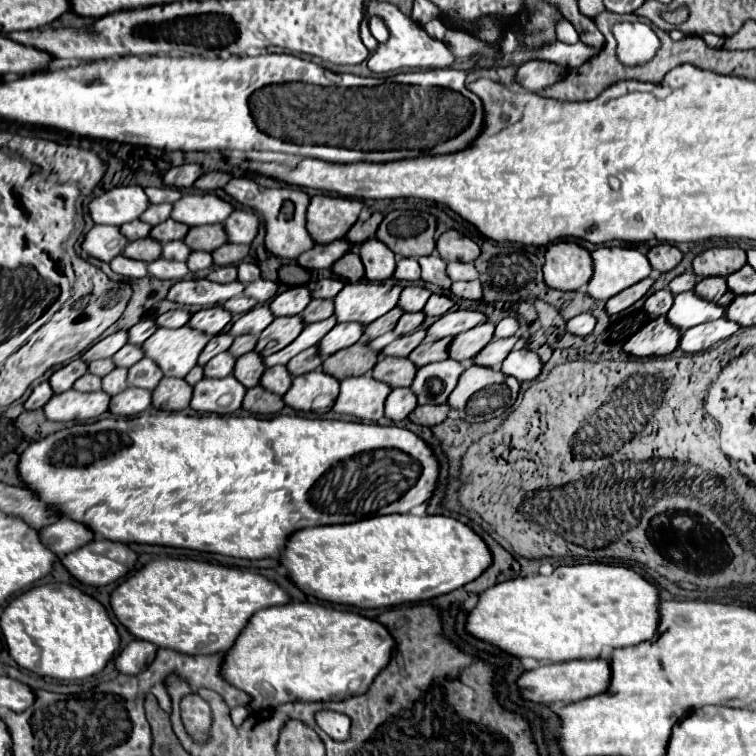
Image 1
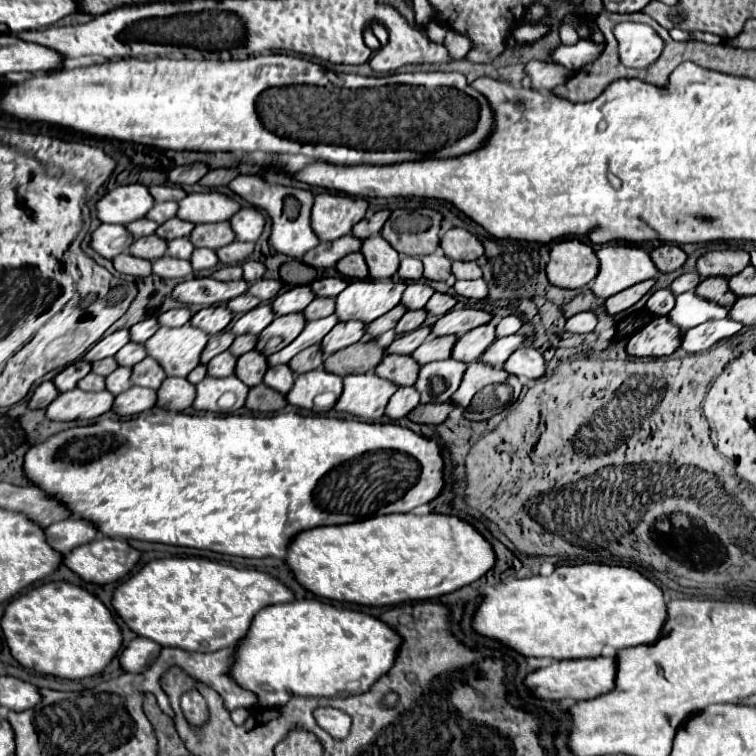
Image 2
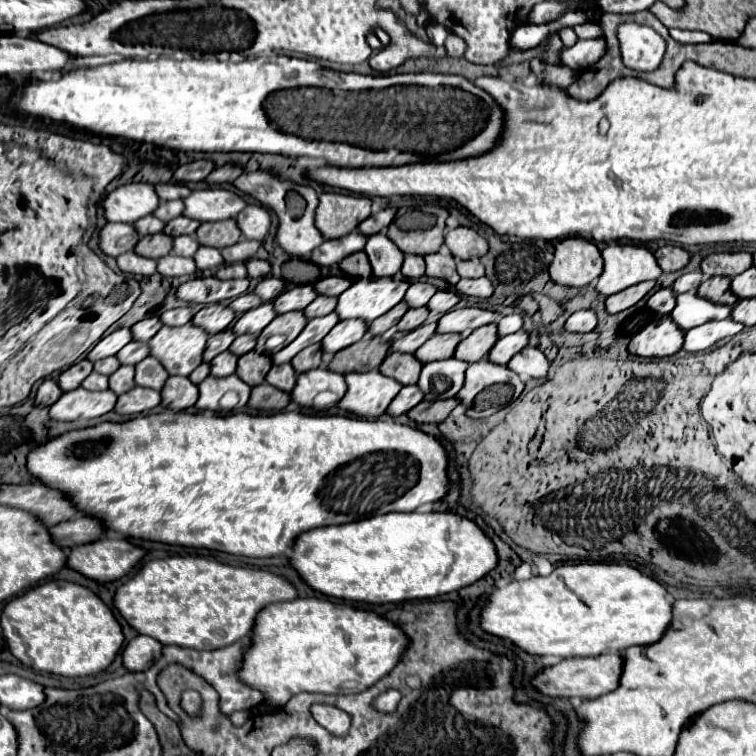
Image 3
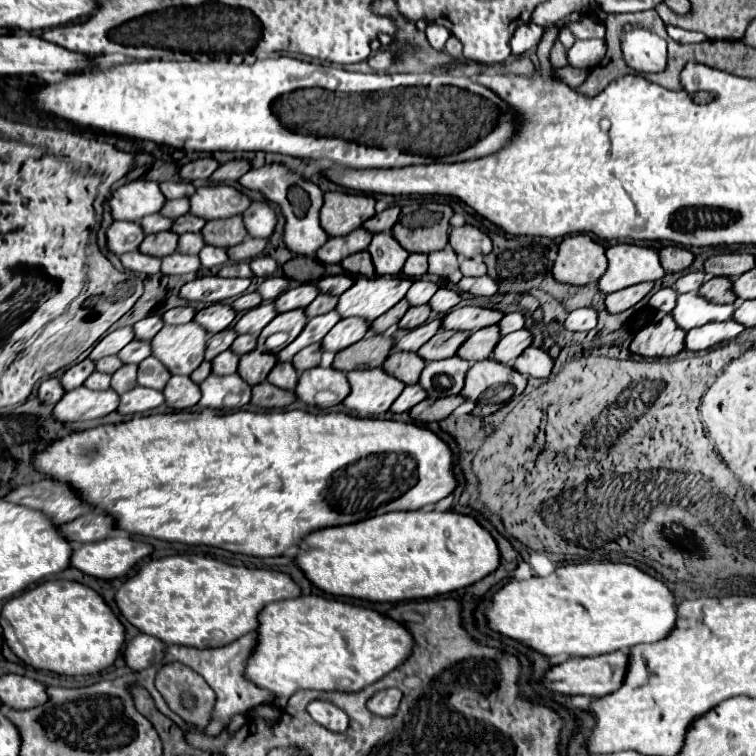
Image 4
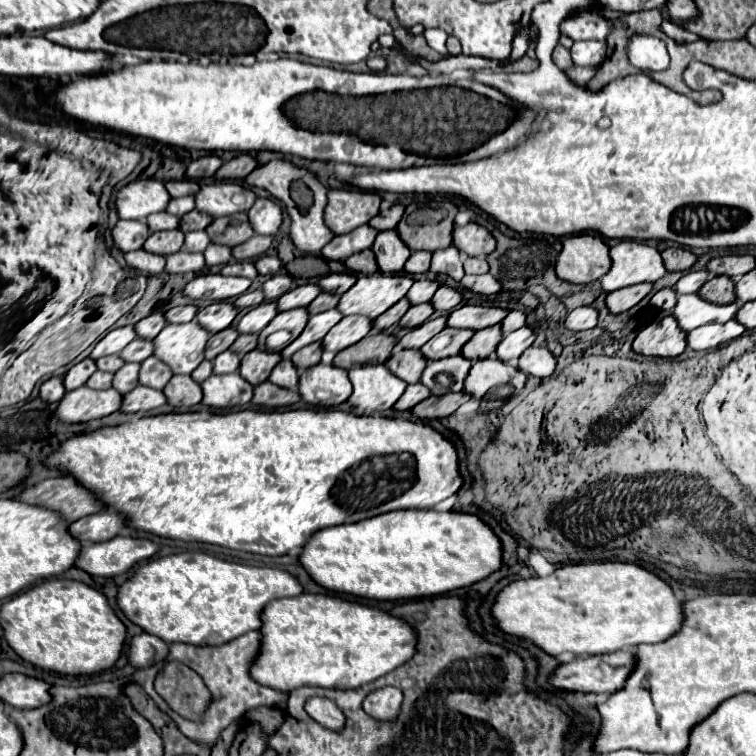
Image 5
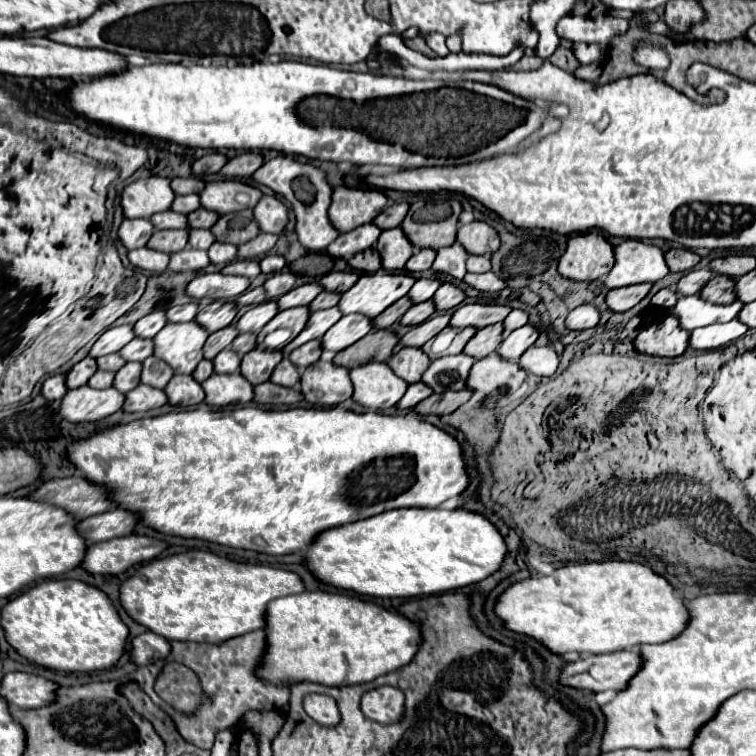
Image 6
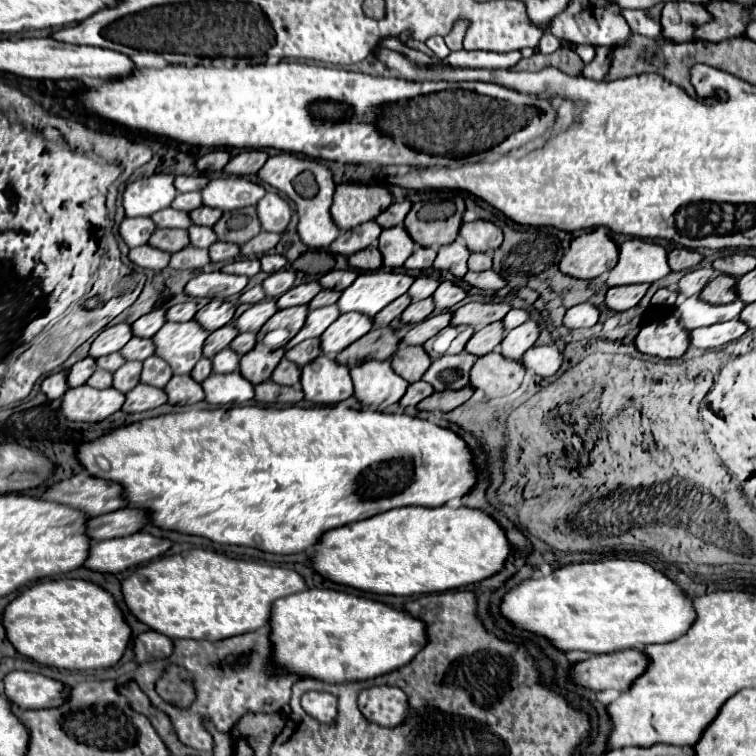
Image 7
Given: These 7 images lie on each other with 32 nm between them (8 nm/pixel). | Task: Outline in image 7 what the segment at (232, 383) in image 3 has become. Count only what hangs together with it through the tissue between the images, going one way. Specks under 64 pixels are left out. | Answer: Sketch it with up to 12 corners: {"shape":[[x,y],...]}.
{"shape":[[238,370],[202,382],[208,404],[244,404],[254,386]]}

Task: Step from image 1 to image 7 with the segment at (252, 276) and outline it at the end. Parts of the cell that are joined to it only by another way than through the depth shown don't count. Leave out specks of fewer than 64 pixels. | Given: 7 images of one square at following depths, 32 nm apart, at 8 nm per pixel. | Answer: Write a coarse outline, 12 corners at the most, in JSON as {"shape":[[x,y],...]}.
{"shape":[[264,254],[262,270],[268,274],[282,270],[288,260],[282,254]]}

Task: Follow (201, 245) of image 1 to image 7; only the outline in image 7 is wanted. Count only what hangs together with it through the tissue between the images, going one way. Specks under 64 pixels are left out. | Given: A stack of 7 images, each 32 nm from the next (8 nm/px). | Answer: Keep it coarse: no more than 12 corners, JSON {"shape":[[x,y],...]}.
{"shape":[[256,206],[224,212],[218,240],[248,242],[262,230]]}

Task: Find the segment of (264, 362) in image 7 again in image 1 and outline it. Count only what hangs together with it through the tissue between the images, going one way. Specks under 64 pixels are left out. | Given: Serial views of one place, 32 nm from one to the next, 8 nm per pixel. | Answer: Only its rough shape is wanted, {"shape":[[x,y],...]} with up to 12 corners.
{"shape":[[248,352],[236,360],[234,378],[246,388],[260,384],[264,358]]}

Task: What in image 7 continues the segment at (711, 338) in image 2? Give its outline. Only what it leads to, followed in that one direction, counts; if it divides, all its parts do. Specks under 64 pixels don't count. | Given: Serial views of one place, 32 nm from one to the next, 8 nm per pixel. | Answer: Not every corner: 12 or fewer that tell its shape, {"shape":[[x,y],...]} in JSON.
{"shape":[[742,320],[718,322],[690,332],[696,348],[708,350],[738,340]]}

